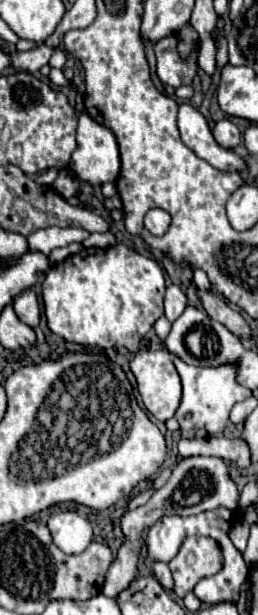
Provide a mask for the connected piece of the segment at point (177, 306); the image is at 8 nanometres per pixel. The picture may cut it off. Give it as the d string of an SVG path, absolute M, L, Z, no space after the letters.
M170 285L166 289L166 297L164 297L164 309L166 309L166 317L168 321L176 321L182 311L186 309L186 295L180 291L180 287L176 285Z

